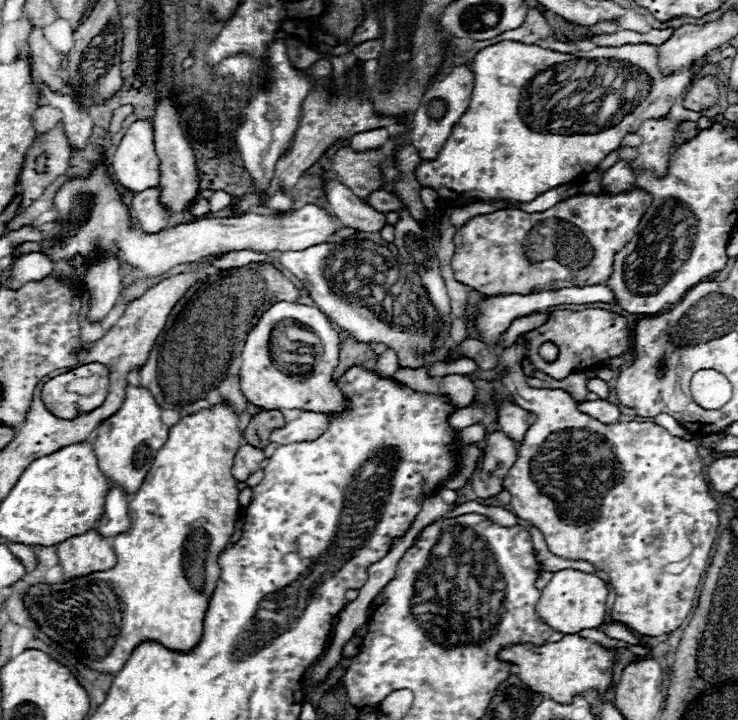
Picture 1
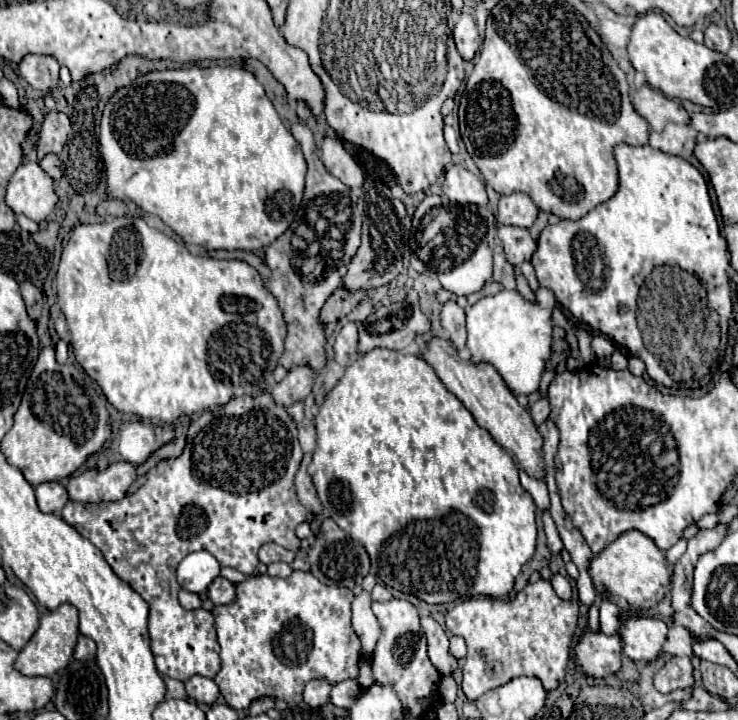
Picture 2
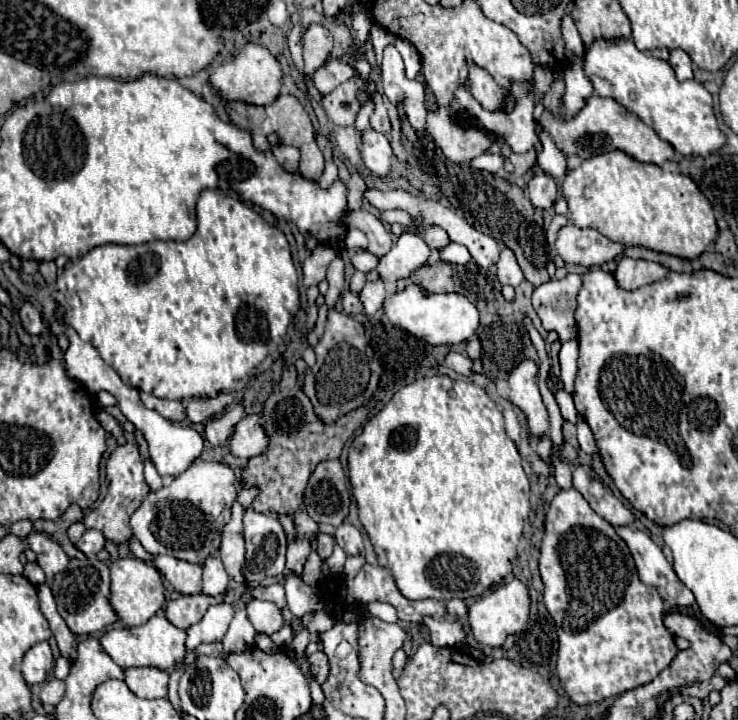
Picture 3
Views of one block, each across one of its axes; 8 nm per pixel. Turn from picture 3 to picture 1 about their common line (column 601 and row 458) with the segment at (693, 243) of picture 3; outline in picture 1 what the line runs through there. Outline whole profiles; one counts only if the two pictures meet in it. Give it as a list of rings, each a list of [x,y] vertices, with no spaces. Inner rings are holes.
[[[216,404],[208,410],[198,410],[192,416],[184,416],[178,424],[174,424],[170,428],[168,440],[166,444],[158,450],[158,454],[154,456],[154,464],[150,466],[150,472],[146,474],[140,490],[134,494],[134,498],[130,500],[130,528],[124,534],[118,534],[112,538],[112,546],[114,546],[114,554],[116,554],[116,566],[110,570],[102,570],[102,572],[92,572],[88,576],[80,576],[80,578],[72,578],[66,580],[62,584],[40,584],[40,586],[32,586],[28,590],[28,594],[22,598],[24,606],[28,608],[30,616],[36,620],[38,628],[50,638],[54,640],[60,648],[72,652],[78,656],[78,660],[82,664],[86,664],[86,668],[96,670],[96,672],[106,672],[106,674],[116,674],[122,670],[122,666],[126,664],[126,660],[130,658],[130,654],[142,644],[142,642],[158,642],[164,648],[172,650],[172,652],[192,652],[198,642],[202,640],[204,634],[204,618],[208,612],[208,604],[210,598],[216,590],[216,582],[220,578],[220,566],[218,566],[218,558],[224,552],[224,548],[228,548],[230,544],[230,536],[236,528],[236,520],[238,520],[238,480],[232,476],[232,462],[234,462],[234,452],[238,450],[238,444],[242,444],[242,436],[238,432],[238,416],[234,414],[234,410],[226,404]]]

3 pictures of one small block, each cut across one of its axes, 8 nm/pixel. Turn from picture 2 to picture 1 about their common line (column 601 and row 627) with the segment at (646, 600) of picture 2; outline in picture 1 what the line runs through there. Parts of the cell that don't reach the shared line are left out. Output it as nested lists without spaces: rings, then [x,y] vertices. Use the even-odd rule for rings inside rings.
[[[558,570],[558,572],[554,572],[552,580],[542,590],[536,612],[538,612],[540,620],[550,624],[556,632],[576,634],[586,628],[602,626],[606,596],[608,596],[606,582],[600,580],[596,574],[588,574],[588,572],[580,572],[580,570]]]

